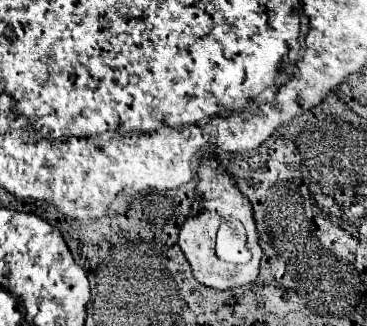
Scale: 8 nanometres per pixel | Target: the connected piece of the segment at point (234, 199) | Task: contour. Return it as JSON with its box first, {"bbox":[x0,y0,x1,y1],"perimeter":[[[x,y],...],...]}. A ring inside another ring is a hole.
{"bbox":[179,158,263,290],"perimeter":[[[205,158],[201,162],[197,196],[193,202],[191,216],[185,220],[185,224],[181,228],[179,246],[181,246],[185,258],[189,260],[191,268],[193,268],[193,276],[209,288],[227,290],[227,288],[237,288],[237,286],[249,286],[259,276],[259,262],[263,258],[263,250],[259,246],[259,234],[255,228],[251,204],[247,202],[245,196],[239,194],[239,190],[235,188],[235,180],[229,174],[225,174],[213,158]],[[225,218],[233,218],[233,220],[239,220],[243,224],[245,248],[249,250],[251,256],[237,256],[231,260],[221,260],[217,256],[215,238],[217,238],[217,232],[219,232],[221,224],[225,222]]]}

